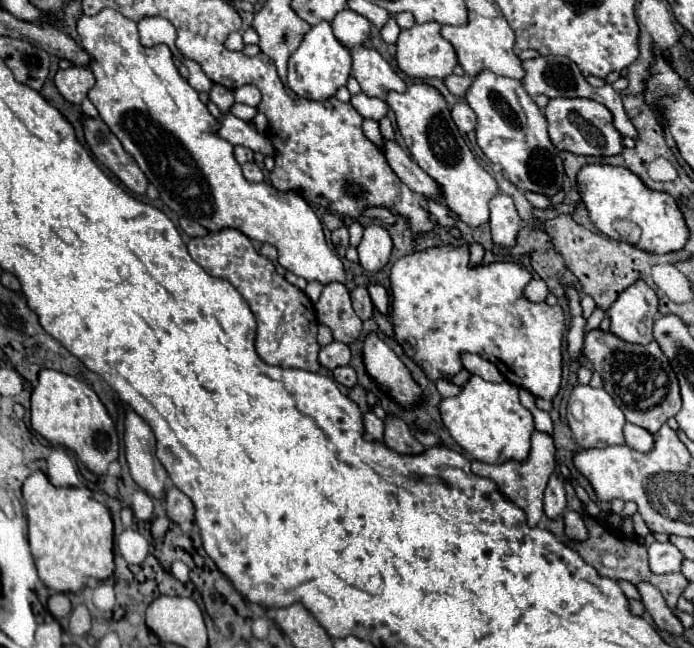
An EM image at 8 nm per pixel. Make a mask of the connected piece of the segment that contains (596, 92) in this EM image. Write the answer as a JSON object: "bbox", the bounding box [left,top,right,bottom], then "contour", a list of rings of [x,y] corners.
{"bbox":[522,57,638,139],"contour":[[[536,57],[536,59],[530,59],[530,61],[522,61],[524,65],[524,77],[522,77],[522,85],[524,89],[530,93],[530,95],[546,95],[546,97],[586,97],[586,99],[592,99],[592,101],[598,101],[602,103],[606,109],[610,109],[612,117],[614,117],[614,127],[616,131],[622,135],[622,137],[632,137],[632,139],[638,139],[638,133],[634,129],[634,125],[630,123],[630,119],[626,117],[626,111],[622,107],[622,99],[620,95],[610,87],[610,85],[604,85],[604,87],[592,87],[584,77],[582,73],[578,71],[576,63],[570,61],[568,57]]]}

